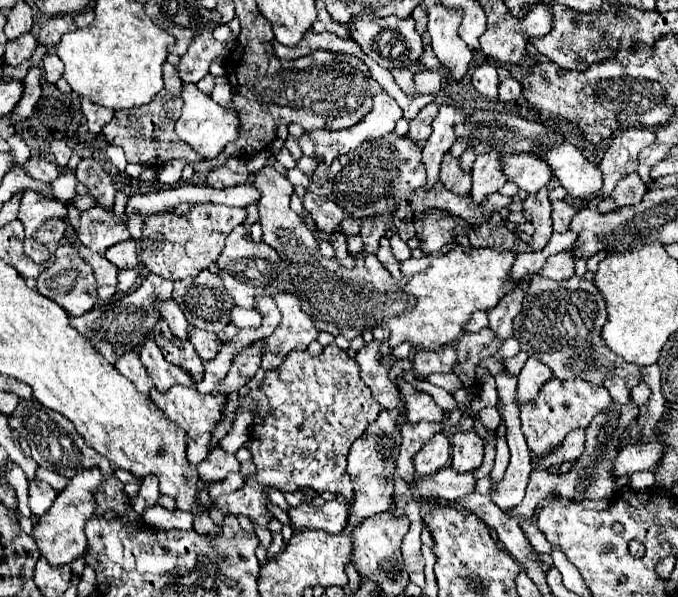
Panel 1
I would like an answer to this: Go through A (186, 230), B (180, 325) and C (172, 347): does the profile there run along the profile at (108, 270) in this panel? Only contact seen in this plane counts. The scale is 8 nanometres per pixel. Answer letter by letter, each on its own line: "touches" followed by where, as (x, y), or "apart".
A: apart
B: apart
C: apart

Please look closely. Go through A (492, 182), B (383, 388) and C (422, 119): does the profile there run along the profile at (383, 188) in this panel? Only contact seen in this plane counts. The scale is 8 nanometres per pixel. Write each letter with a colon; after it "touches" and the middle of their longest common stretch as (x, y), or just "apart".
A: touches (484, 202)
B: apart
C: touches (413, 141)

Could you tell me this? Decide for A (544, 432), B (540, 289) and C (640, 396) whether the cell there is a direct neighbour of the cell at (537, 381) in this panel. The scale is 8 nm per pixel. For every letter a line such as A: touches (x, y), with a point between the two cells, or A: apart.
A: touches (537, 394)
B: touches (543, 364)
C: apart

